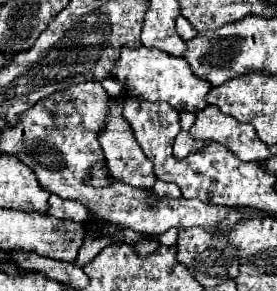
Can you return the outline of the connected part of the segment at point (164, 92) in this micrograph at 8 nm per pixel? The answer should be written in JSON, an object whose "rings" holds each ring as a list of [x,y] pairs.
{"rings":[[[140,47],[134,51],[122,51],[118,59],[118,67],[114,69],[114,79],[118,79],[126,87],[128,97],[142,97],[146,101],[168,101],[176,111],[202,111],[206,103],[206,95],[212,85],[192,73],[188,61],[184,57],[170,57],[164,51]]]}

